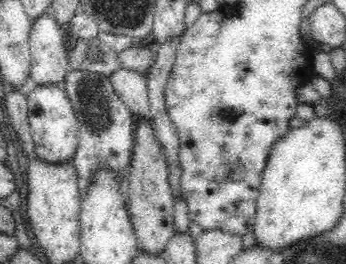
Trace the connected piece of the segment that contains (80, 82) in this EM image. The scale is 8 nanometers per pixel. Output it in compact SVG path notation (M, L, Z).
M70 71L64 84L65 93L72 103L79 125L79 144L71 160L78 181L79 199L95 183L101 170L110 170L118 182L124 209L128 211L130 192L127 187L131 173L132 155L134 155L134 129L137 120L128 112L128 108L114 94L110 79L86 71Z

